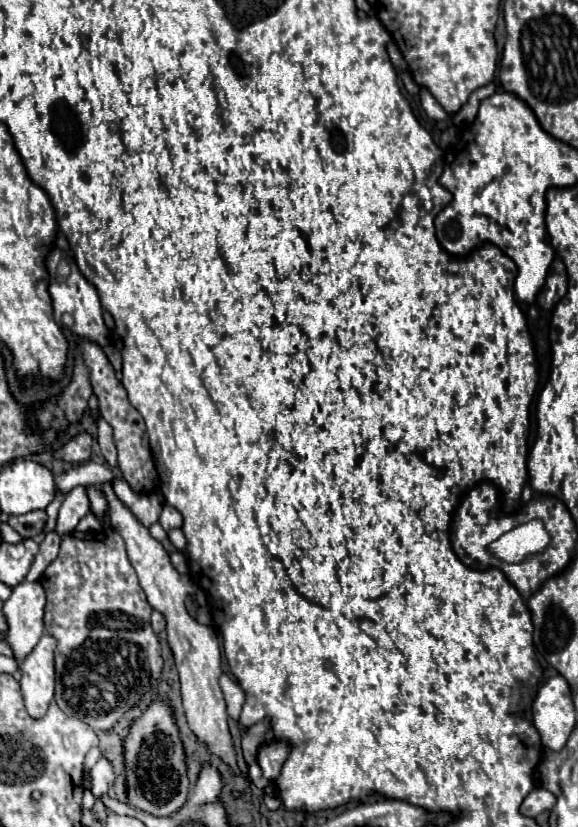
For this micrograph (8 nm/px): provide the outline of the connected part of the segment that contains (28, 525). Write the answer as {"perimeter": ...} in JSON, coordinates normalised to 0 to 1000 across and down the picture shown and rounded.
{"perimeter":[[[52,618],[48,623],[17,623],[14,635],[38,649],[59,649],[80,632],[80,618]]]}

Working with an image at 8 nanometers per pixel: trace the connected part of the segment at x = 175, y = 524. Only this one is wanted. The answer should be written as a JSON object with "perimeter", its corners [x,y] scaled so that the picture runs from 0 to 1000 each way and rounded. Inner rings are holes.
{"perimeter":[[[284,611],[280,623],[277,623],[277,635],[280,635],[287,642],[311,640],[311,637],[315,637],[315,623],[311,623],[311,620],[308,620],[301,613]]]}

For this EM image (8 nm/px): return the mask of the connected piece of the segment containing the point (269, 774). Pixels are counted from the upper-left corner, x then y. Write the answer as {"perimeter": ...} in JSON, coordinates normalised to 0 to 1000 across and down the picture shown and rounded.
{"perimeter":[[[481,896],[474,901],[460,901],[446,908],[446,923],[453,927],[453,935],[460,942],[478,942],[484,935],[484,927],[498,913],[498,901]]]}

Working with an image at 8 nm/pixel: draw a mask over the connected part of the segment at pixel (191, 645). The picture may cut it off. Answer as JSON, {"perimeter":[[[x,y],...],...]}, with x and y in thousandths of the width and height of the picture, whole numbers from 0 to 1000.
{"perimeter":[[[176,586],[176,594],[187,603],[190,611],[190,628],[197,640],[211,647],[211,652],[218,654],[218,666],[225,674],[228,686],[239,693],[242,707],[256,722],[256,729],[263,732],[263,736],[277,739],[287,748],[287,765],[291,765],[291,780],[301,790],[304,797],[304,807],[311,814],[311,831],[315,831],[315,852],[318,852],[318,862],[325,869],[329,881],[336,884],[336,889],[349,896],[360,898],[360,906],[367,911],[374,911],[377,915],[384,915],[408,935],[408,915],[405,915],[405,903],[401,903],[401,894],[398,894],[398,884],[394,884],[394,865],[391,865],[391,850],[388,850],[388,840],[384,833],[377,828],[377,819],[384,814],[381,809],[381,780],[377,780],[377,770],[374,763],[360,756],[346,756],[336,746],[325,744],[322,739],[322,722],[339,715],[332,703],[322,703],[315,695],[308,695],[308,690],[298,686],[294,674],[287,669],[287,664],[256,644],[256,640],[249,635],[242,635],[235,630],[235,625],[204,606],[204,601],[197,599],[190,586]]]}

